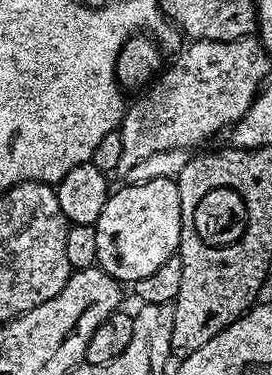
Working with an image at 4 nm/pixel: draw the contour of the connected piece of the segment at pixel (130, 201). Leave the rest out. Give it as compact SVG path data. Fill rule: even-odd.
M164 176L141 184L126 183L124 187L110 195L103 214L97 219L97 264L114 280L132 282L147 278L147 274L159 270L167 258L178 255L181 211L176 179Z

